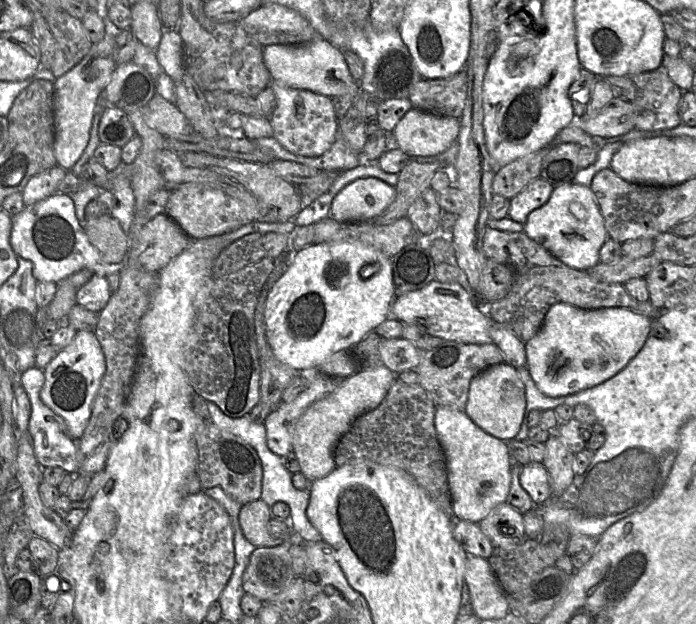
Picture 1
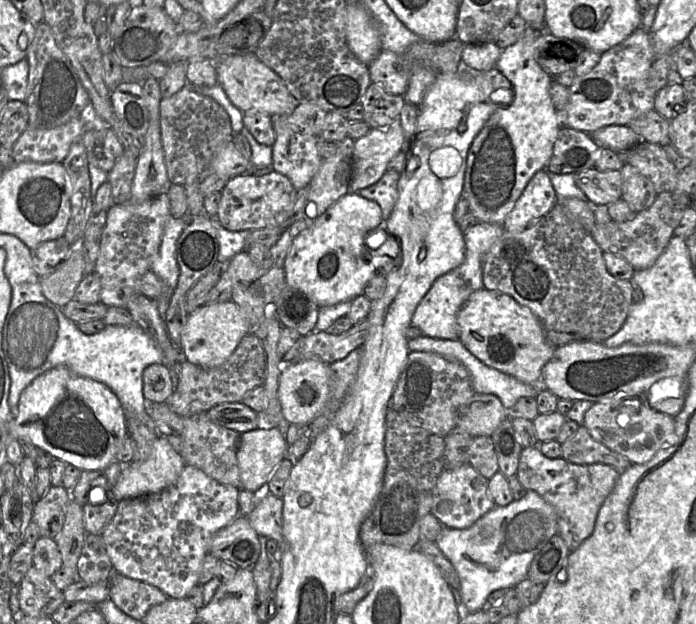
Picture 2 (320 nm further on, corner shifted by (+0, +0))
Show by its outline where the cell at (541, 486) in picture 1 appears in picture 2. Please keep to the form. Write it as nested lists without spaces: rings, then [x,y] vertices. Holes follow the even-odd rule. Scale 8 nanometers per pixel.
[[[539,447],[523,448],[517,469],[517,477],[523,487],[527,490],[537,492],[548,504],[550,504],[556,514],[558,522],[558,534],[563,538],[569,550],[576,550],[593,532],[598,512],[606,498],[614,489],[620,473],[610,465],[576,464],[560,458],[548,458]]]

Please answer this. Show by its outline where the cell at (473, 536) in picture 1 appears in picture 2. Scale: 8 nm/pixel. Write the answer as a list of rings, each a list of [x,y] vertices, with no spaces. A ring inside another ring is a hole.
[[[464,464],[455,469],[445,468],[434,489],[431,513],[444,527],[465,529],[472,526],[496,506],[489,491],[488,481],[471,464]]]

